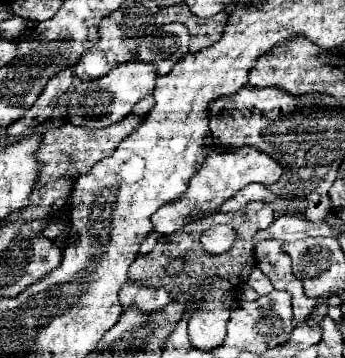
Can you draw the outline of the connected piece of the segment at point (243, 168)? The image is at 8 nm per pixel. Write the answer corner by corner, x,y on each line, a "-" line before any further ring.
240,147
240,149
230,149
230,151
212,151
202,167
198,169
198,173
190,179
188,191
174,203
160,207
154,217
152,217
152,225
154,231
158,231
160,235
170,235
182,229
182,225
186,225
190,215
198,215
198,213
216,213
220,209
220,205
230,199
232,195
236,195
242,187
250,185
250,183
262,183
262,185
272,185
282,177
282,167
278,165
278,161
274,161
270,155
254,149
254,147

